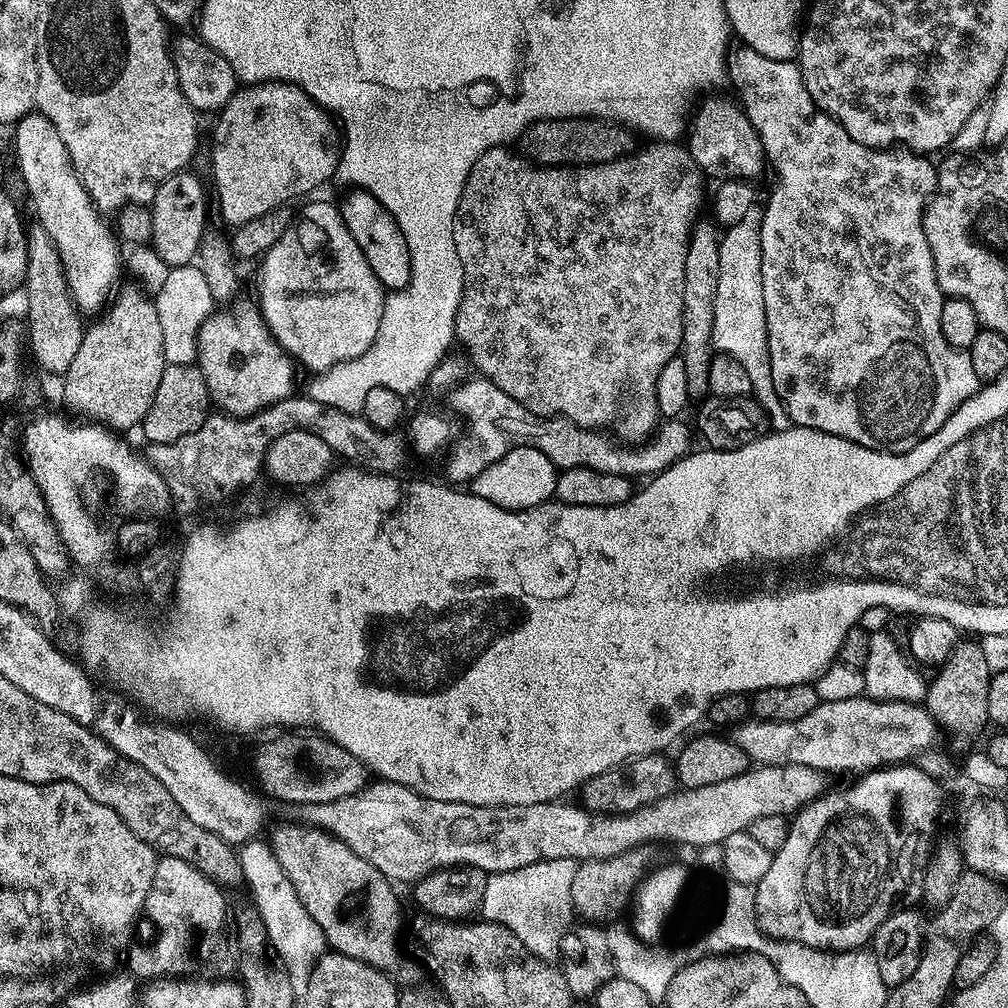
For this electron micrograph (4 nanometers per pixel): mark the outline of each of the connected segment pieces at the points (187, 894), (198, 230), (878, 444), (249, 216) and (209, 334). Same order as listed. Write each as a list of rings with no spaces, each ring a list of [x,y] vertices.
[[[164,858],[159,861],[143,911],[145,917],[152,919],[156,937],[145,948],[129,947],[126,964],[128,960],[133,977],[199,978],[215,982],[229,979],[236,972],[228,900],[219,887],[215,879],[200,872],[188,860]]]
[[[192,170],[178,171],[158,186],[158,194],[154,194],[150,205],[154,218],[151,246],[170,269],[191,265],[206,233],[204,223],[208,220],[208,204],[210,208],[209,193],[208,196],[204,193],[203,182]]]
[[[747,46],[734,47],[726,56],[726,76],[736,87],[735,95],[744,109],[746,118],[754,126],[764,147],[767,167],[772,168],[776,181],[768,201],[763,201],[762,226],[762,302],[766,306],[766,334],[770,354],[770,374],[774,378],[774,390],[786,406],[786,414],[797,428],[816,428],[819,432],[834,434],[854,442],[858,446],[874,448],[878,452],[908,452],[918,442],[934,434],[974,393],[979,392],[982,382],[974,374],[967,351],[950,346],[942,338],[942,306],[946,299],[936,281],[936,267],[930,250],[930,242],[924,233],[924,210],[936,195],[937,165],[931,164],[924,154],[913,154],[908,150],[881,150],[867,148],[862,142],[854,142],[850,134],[816,105],[806,90],[799,63],[791,60],[775,60],[758,54],[758,50]]]
[[[257,84],[241,87],[215,117],[215,120],[216,125],[212,128],[212,184],[216,187],[214,204],[215,207],[216,204],[220,207],[220,216],[229,224],[229,229],[235,230],[246,222],[254,222],[254,218],[262,218],[262,214],[266,214],[270,210],[291,205],[293,203],[291,200],[296,200],[299,196],[304,196],[307,192],[322,187],[328,179],[333,179],[336,176],[336,167],[340,161],[340,149],[342,147],[342,136],[338,131],[337,121],[320,105],[315,104],[298,86],[293,84]]]
[[[252,312],[242,313],[237,320],[214,314],[200,330],[198,366],[206,378],[208,395],[220,407],[217,409],[230,416],[253,416],[294,392],[292,379],[297,369],[292,357],[272,339],[263,319]]]

